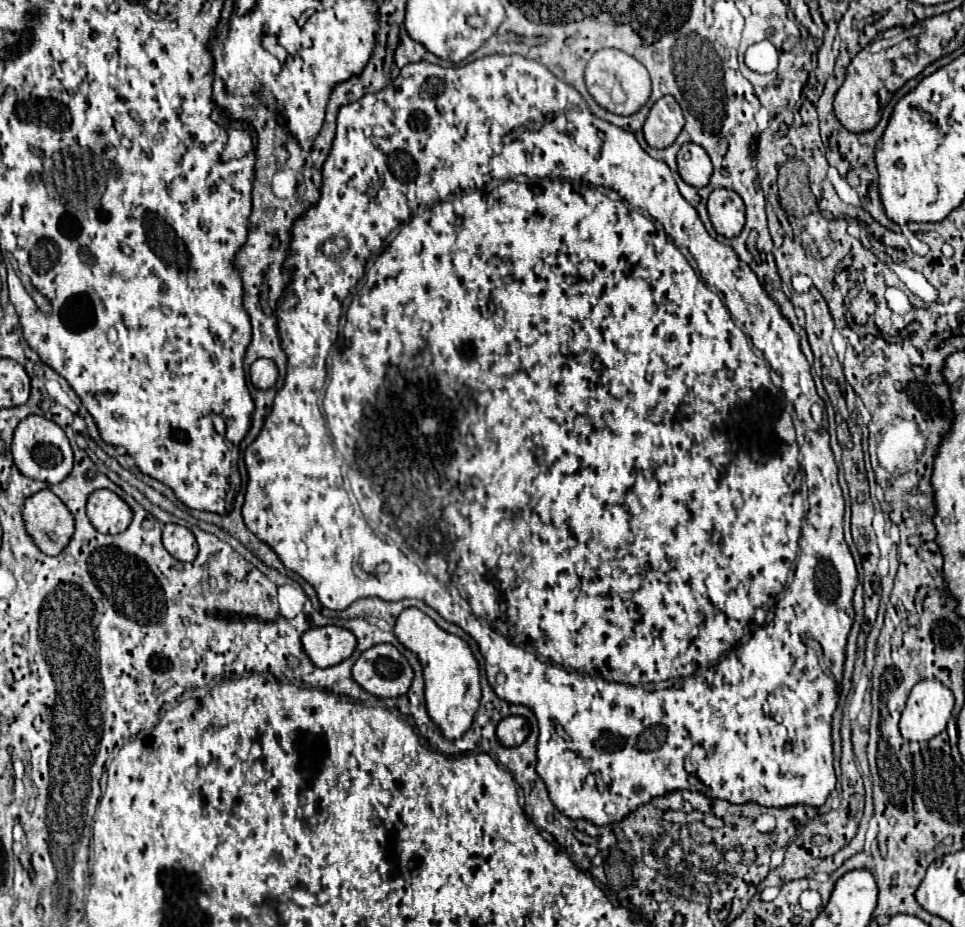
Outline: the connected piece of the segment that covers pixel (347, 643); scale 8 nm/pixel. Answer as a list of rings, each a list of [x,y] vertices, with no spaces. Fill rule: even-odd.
[[[338,625],[312,627],[302,635],[302,645],[314,665],[324,669],[348,659],[356,649],[356,637]]]

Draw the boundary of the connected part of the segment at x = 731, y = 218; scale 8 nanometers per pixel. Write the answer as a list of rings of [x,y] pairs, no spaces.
[[[714,189],[708,197],[708,215],[716,233],[736,237],[744,225],[744,203],[730,189]]]

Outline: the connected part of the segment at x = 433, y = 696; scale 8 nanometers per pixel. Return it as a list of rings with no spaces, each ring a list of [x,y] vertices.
[[[408,607],[398,615],[394,623],[394,633],[398,641],[404,647],[408,647],[412,653],[416,653],[420,659],[420,665],[424,669],[424,681],[426,681],[428,715],[442,729],[444,737],[450,737],[450,739],[462,737],[472,725],[472,719],[482,695],[480,667],[472,655],[470,645],[458,635],[452,635],[440,629],[426,613],[422,613],[416,607]]]

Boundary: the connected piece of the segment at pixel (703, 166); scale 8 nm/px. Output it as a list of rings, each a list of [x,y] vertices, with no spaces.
[[[684,143],[678,151],[678,173],[686,183],[704,187],[712,175],[708,153],[696,143]]]

